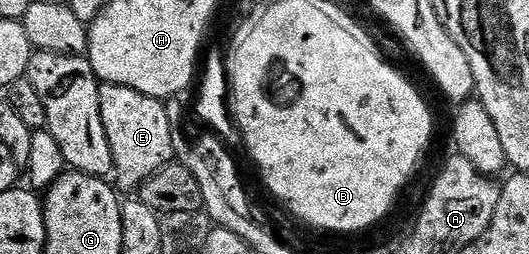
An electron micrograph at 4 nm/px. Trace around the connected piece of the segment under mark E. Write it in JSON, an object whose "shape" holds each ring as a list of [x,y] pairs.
{"shape":[[[101,83],[99,87],[99,105],[103,117],[103,129],[107,129],[107,141],[111,141],[111,157],[113,158],[113,171],[117,175],[116,186],[122,192],[133,193],[145,184],[153,172],[161,167],[166,167],[174,162],[175,156],[171,145],[171,133],[173,132],[173,121],[171,111],[160,99],[152,99],[135,89],[127,89],[127,85],[111,85]]]}

